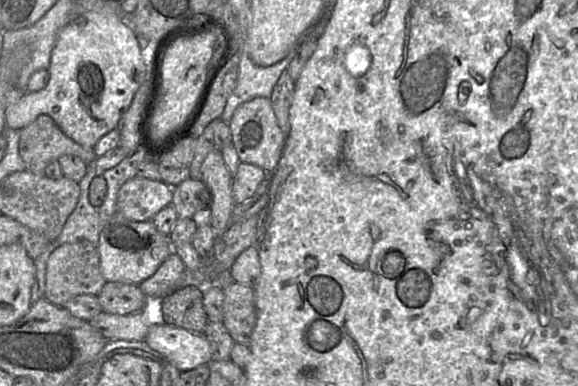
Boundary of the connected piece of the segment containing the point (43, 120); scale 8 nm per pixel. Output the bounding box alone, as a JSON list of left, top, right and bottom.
[19,115,96,176]

